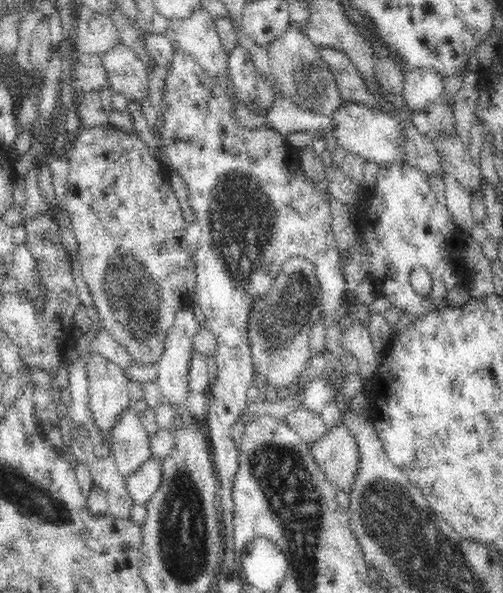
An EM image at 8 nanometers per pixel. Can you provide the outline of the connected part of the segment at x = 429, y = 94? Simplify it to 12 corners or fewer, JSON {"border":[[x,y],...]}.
{"border":[[434,68],[406,69],[406,108],[423,110],[444,93]]}

